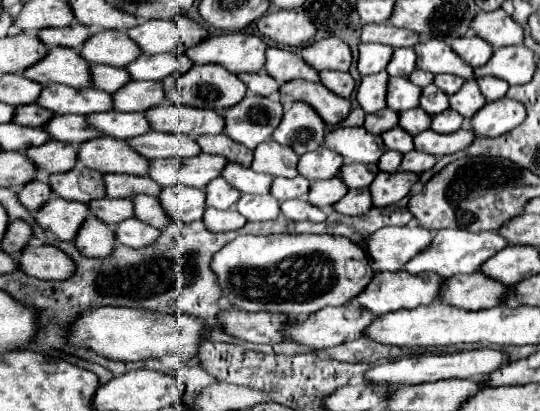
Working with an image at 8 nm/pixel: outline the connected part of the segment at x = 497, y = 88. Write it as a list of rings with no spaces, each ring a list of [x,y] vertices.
[[[486,76],[486,78],[480,78],[478,80],[478,86],[480,86],[480,92],[484,94],[484,98],[488,102],[494,102],[494,100],[500,100],[506,90],[508,90],[508,84],[504,80],[498,80],[494,76]]]

